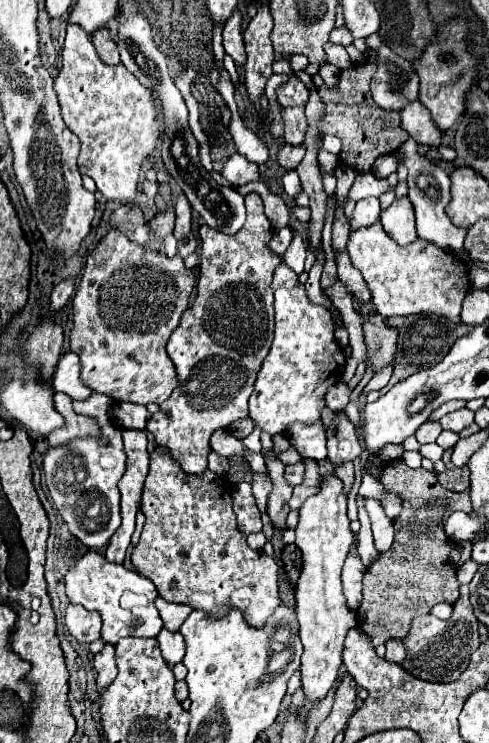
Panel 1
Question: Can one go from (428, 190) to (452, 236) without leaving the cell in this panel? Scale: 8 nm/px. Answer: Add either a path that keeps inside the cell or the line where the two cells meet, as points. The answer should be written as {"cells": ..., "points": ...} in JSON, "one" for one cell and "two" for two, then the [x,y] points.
{"cells":"one","points":[[435,231]]}

